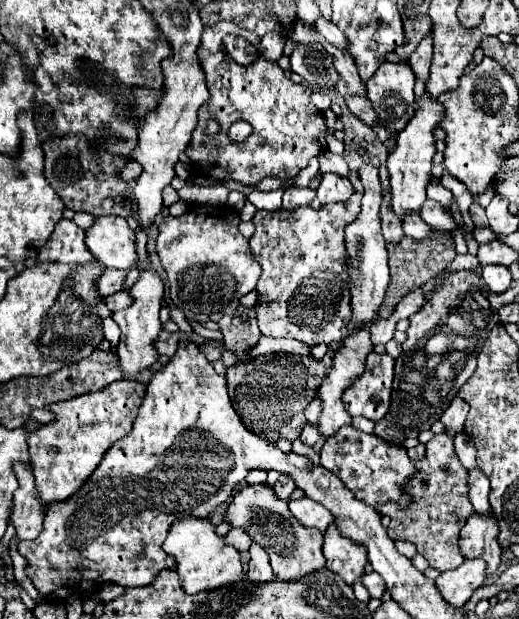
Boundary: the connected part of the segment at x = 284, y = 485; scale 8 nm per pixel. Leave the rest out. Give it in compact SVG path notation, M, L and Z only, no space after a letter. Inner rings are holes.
M282 474L282 476L278 478L278 482L274 484L274 492L276 492L276 496L278 496L280 500L290 500L290 494L294 492L294 488L296 488L294 480L292 480L290 476L286 476L286 474Z

